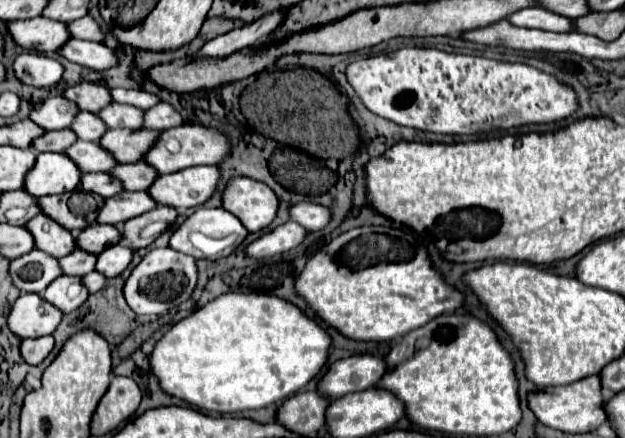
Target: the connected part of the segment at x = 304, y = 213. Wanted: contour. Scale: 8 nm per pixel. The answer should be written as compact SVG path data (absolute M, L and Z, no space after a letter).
M306 201L292 203L288 213L290 213L290 219L300 223L306 231L324 229L324 225L328 225L328 221L330 221L330 209L328 207L322 207L316 203L306 203Z

